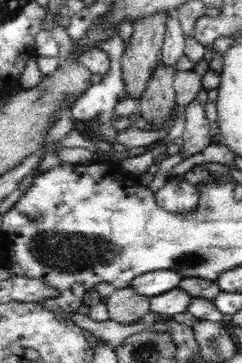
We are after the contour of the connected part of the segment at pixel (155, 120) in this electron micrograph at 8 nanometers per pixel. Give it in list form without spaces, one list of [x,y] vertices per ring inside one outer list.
[[[159,60],[157,68],[154,69],[152,80],[140,100],[140,115],[149,123],[156,125],[154,130],[157,130],[164,125],[175,106],[176,93],[173,82],[176,70],[166,66],[162,60]]]

